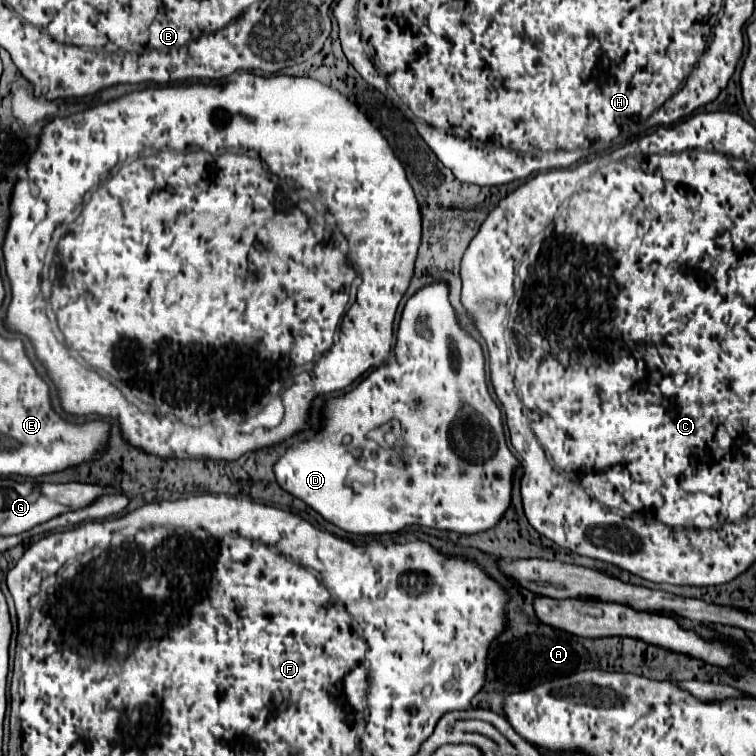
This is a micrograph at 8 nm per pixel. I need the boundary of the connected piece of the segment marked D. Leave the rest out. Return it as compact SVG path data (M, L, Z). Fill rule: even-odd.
M434 282L406 302L396 332L394 362L372 370L352 392L328 400L318 436L288 448L276 462L274 472L278 484L286 492L300 498L346 532L384 534L418 524L474 534L496 526L510 506L512 472L516 464L518 460L506 446L500 408L492 402L486 388L482 348L474 338L460 330L444 282ZM380 428L386 428L386 434L372 434ZM326 432L338 440L326 436ZM372 446L376 448L374 456L370 456ZM362 464L370 464L370 472L374 472L372 482L350 482L348 470Z

